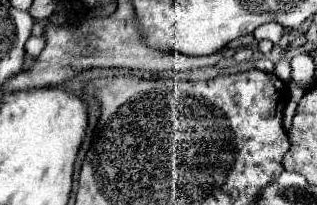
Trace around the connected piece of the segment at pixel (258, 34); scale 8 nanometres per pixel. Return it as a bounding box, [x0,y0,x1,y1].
[254,24,284,42]

